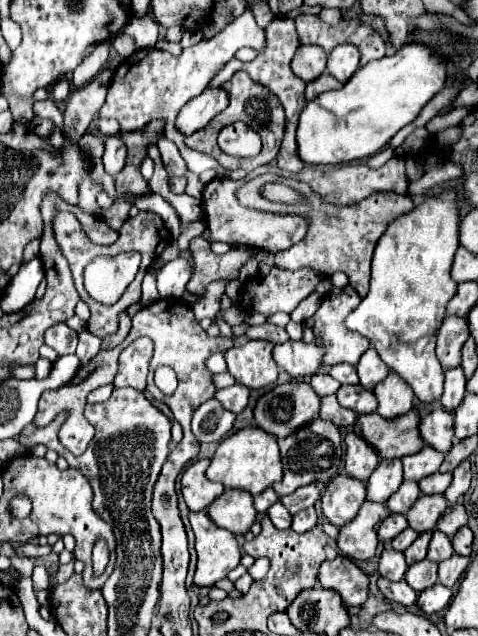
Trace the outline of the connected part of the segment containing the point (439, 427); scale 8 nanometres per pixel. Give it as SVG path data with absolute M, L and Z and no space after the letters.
M446 409L432 411L424 419L420 419L420 437L426 445L434 447L436 451L448 453L454 439L454 419Z

